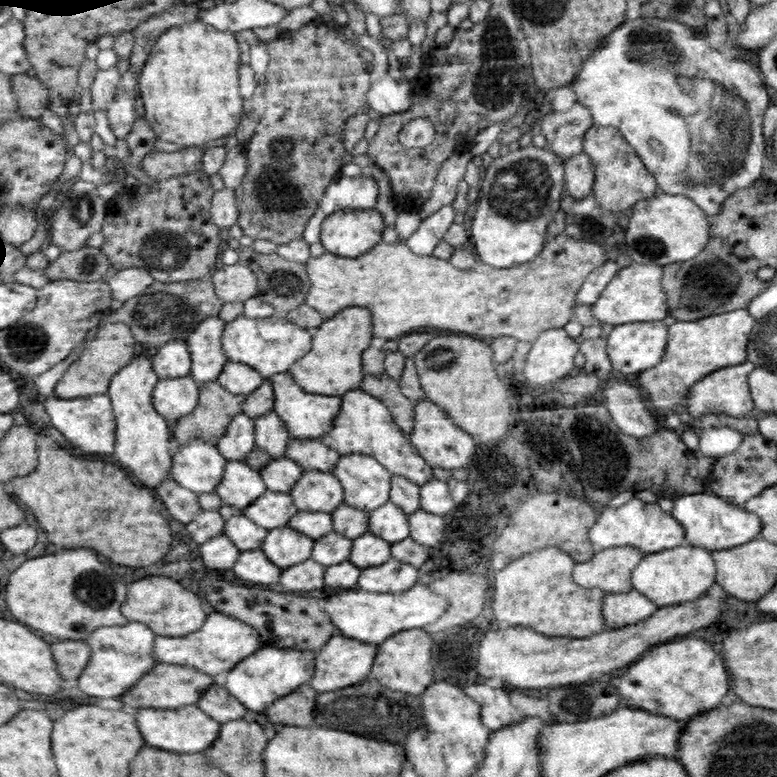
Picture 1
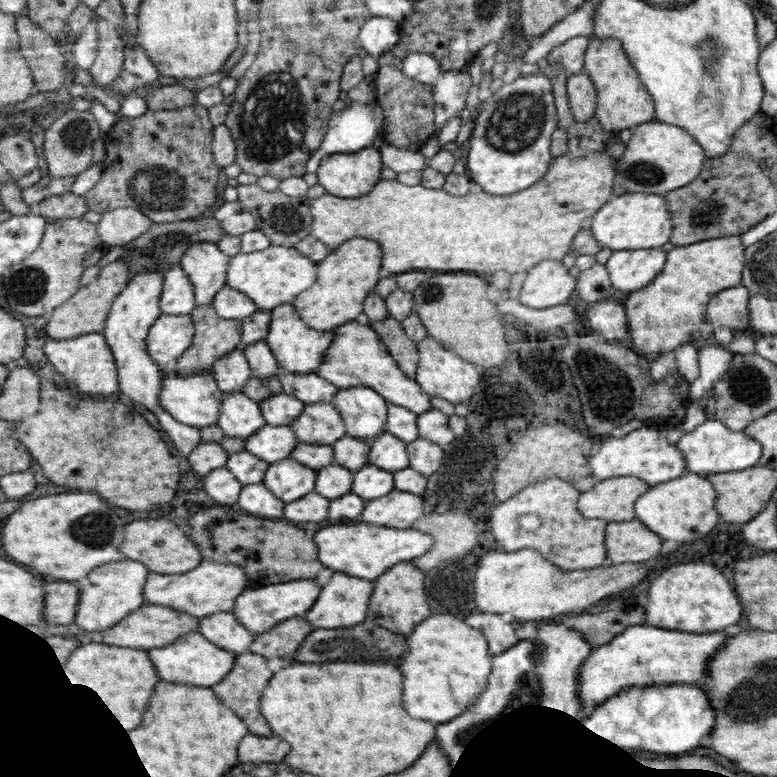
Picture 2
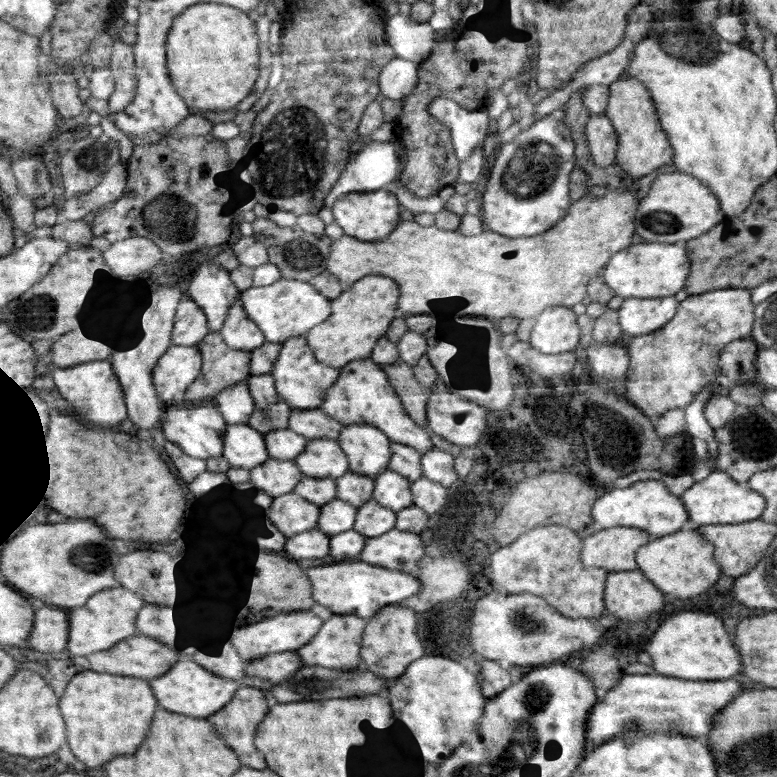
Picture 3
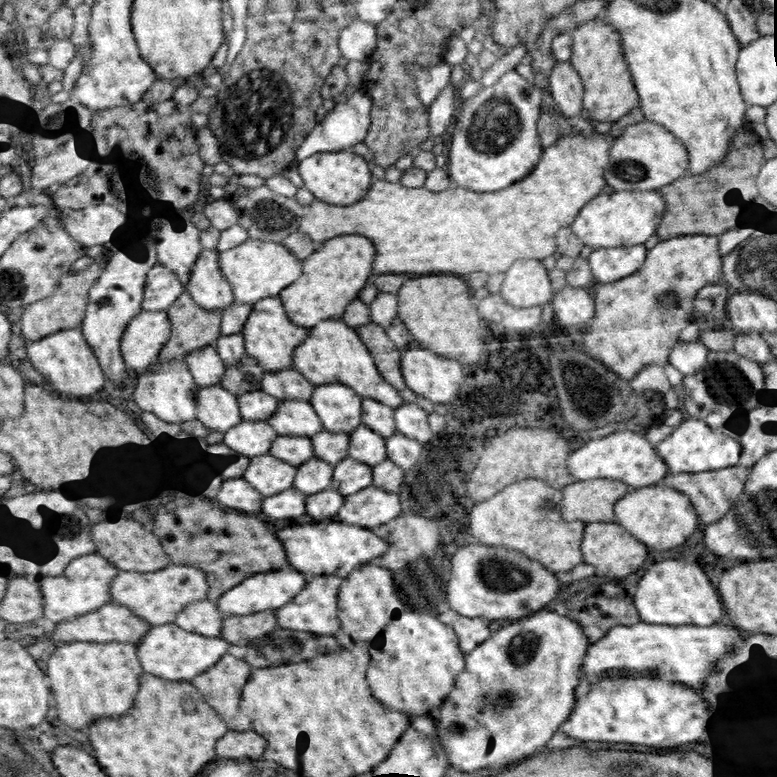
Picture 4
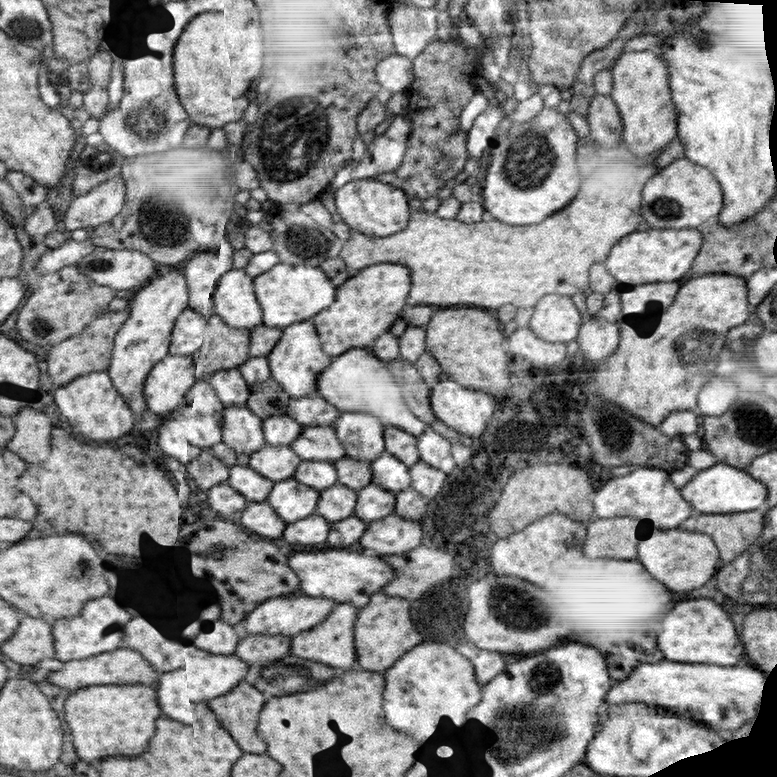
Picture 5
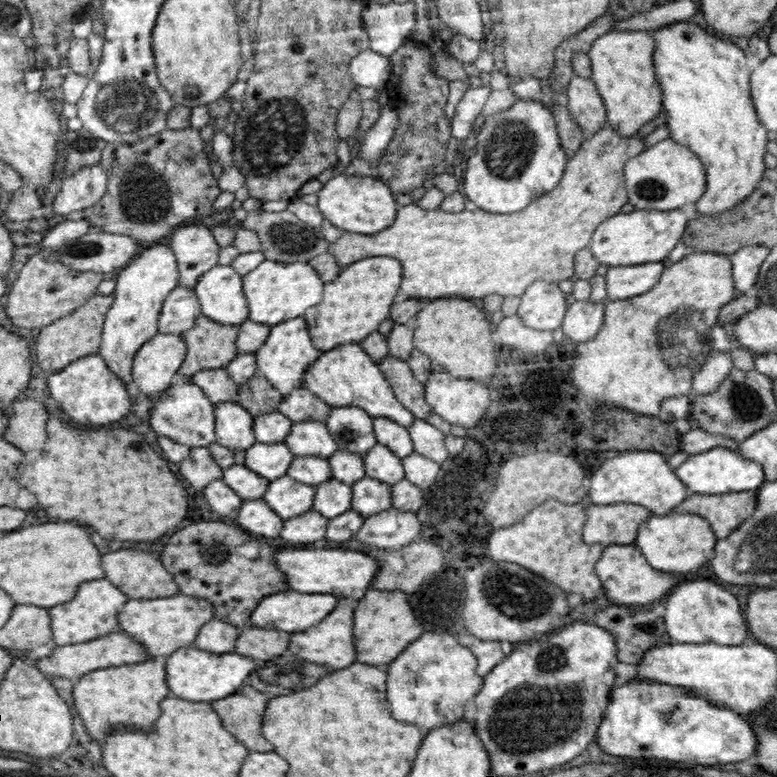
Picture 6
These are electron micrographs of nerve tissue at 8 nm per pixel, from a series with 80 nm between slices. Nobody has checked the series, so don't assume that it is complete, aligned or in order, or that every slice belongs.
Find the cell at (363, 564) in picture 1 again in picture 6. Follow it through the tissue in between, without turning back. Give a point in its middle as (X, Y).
(370, 496)

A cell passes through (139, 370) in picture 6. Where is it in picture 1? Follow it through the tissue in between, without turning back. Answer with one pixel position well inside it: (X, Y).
(177, 398)

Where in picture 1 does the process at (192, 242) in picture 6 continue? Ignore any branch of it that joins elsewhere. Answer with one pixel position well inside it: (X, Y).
(207, 356)

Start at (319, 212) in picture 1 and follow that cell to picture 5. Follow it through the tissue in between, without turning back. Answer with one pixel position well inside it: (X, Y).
(385, 153)

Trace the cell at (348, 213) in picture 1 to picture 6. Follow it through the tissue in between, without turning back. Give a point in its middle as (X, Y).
(357, 205)

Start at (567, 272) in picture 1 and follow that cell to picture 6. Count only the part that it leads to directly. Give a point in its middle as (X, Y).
(475, 253)

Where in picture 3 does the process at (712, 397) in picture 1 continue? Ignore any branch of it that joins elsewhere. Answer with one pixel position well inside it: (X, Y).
(739, 360)

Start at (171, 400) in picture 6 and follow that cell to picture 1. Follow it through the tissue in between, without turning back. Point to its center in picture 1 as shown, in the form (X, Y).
(199, 467)

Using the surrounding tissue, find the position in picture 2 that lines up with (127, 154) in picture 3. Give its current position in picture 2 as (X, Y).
(110, 125)

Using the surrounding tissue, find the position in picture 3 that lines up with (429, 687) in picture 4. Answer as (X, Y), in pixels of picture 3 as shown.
(445, 730)

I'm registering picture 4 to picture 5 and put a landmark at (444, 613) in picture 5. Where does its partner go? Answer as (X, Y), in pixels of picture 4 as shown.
(424, 582)

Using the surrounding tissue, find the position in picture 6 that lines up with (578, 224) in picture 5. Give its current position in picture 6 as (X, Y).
(561, 211)

